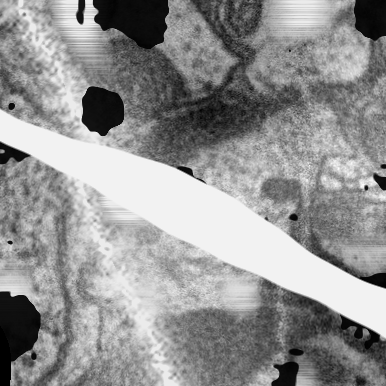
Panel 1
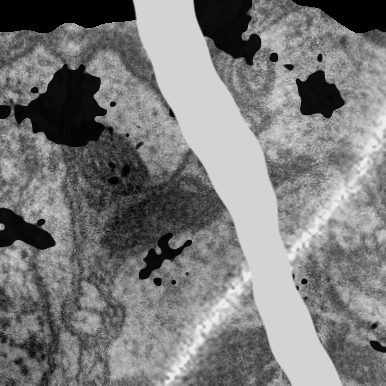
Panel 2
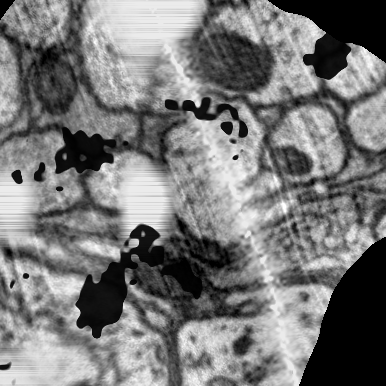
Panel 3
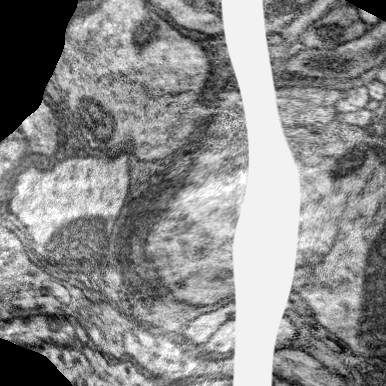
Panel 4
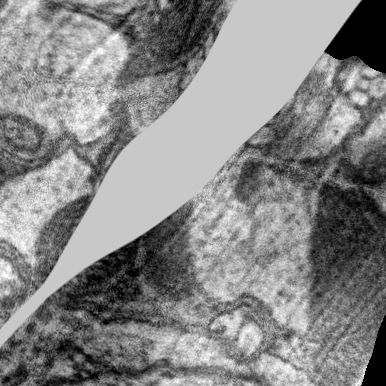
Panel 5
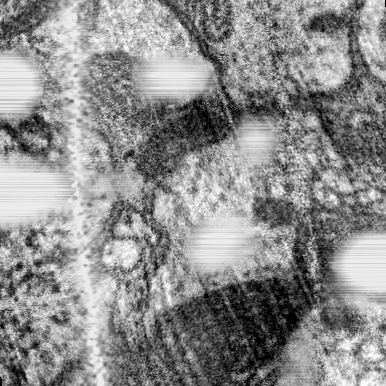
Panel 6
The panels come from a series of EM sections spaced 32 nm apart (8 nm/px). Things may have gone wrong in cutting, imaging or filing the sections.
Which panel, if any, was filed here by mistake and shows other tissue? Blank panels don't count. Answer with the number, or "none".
3

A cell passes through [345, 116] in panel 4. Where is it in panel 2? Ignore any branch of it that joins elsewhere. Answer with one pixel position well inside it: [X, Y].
[349, 245]

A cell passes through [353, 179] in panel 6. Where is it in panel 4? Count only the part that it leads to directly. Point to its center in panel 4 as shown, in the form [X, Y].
[355, 100]

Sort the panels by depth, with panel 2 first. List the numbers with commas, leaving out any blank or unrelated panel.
2, 5, 1, 6, 4

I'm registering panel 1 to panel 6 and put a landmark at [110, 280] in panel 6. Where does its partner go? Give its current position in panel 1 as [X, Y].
[93, 307]

